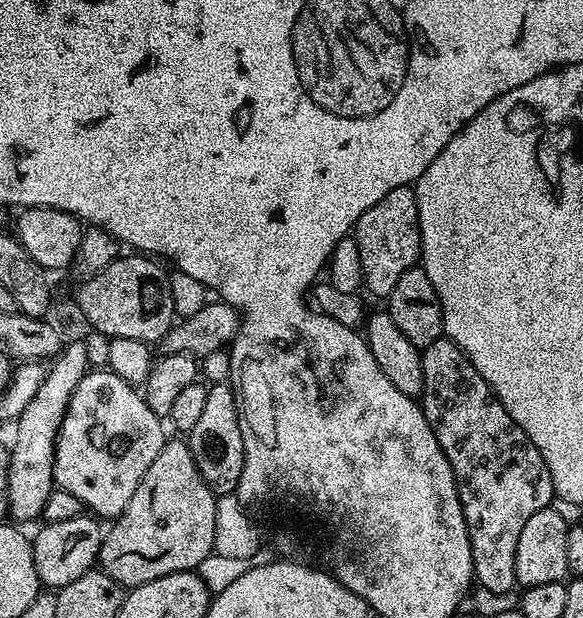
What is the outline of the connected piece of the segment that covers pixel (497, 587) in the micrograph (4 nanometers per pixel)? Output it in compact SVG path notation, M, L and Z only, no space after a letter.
M443 337L432 341L432 345L421 348L421 353L424 389L420 396L420 406L424 417L434 424L436 441L440 441L440 449L444 457L448 457L448 465L452 465L452 473L456 477L456 489L472 545L474 578L477 586L492 593L500 593L503 597L509 596L509 591L515 590L518 581L516 541L520 541L520 532L532 513L555 502L552 473L548 473L544 457L540 457L540 449L528 441L528 433L524 433L524 429L520 429L520 425L508 417L508 409L500 405L488 381L476 373L476 365L468 361L468 357L451 339Z

